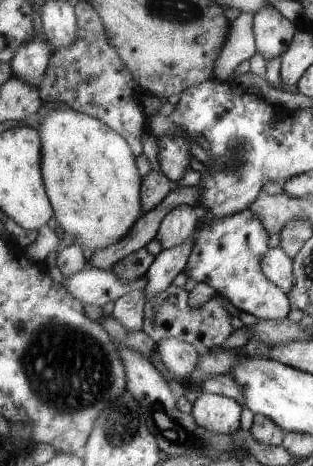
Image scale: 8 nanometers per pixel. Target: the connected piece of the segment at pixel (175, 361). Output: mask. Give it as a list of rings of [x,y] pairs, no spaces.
[[[171,337],[157,346],[161,361],[177,379],[189,379],[200,359],[199,351],[188,342]]]

